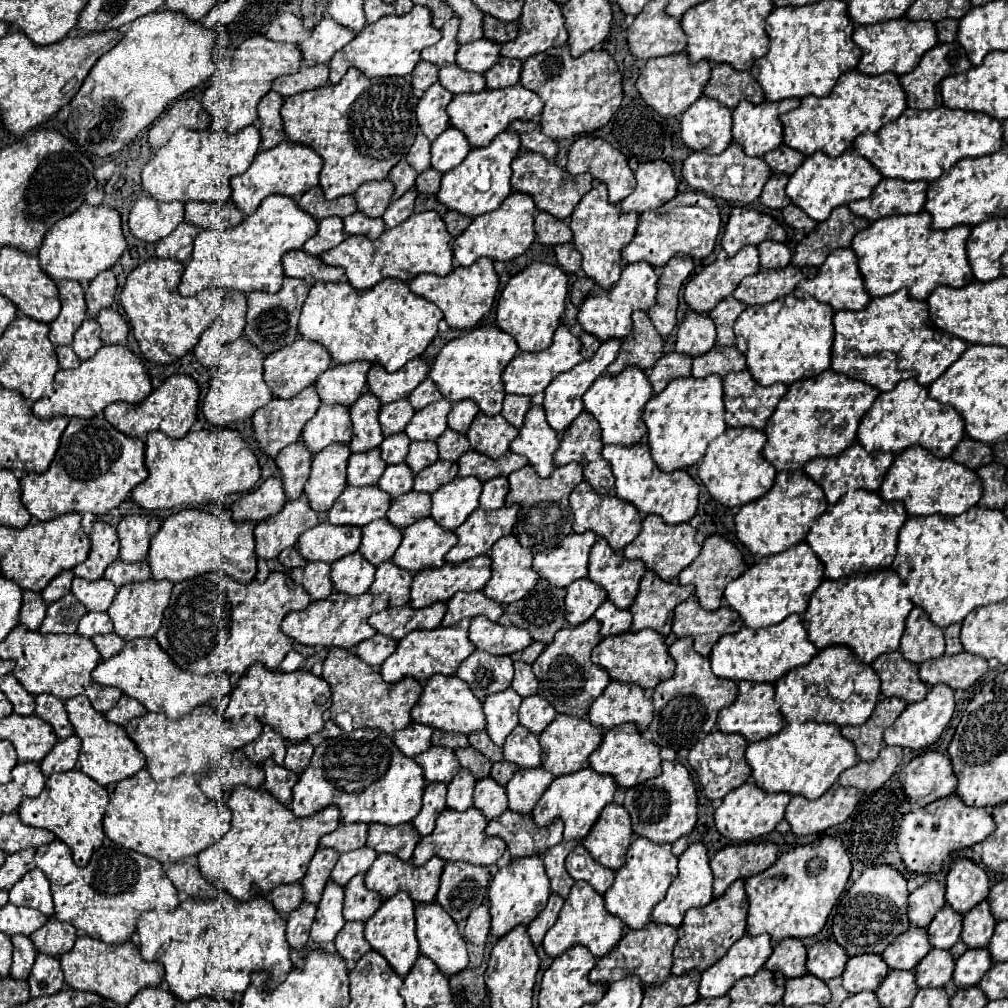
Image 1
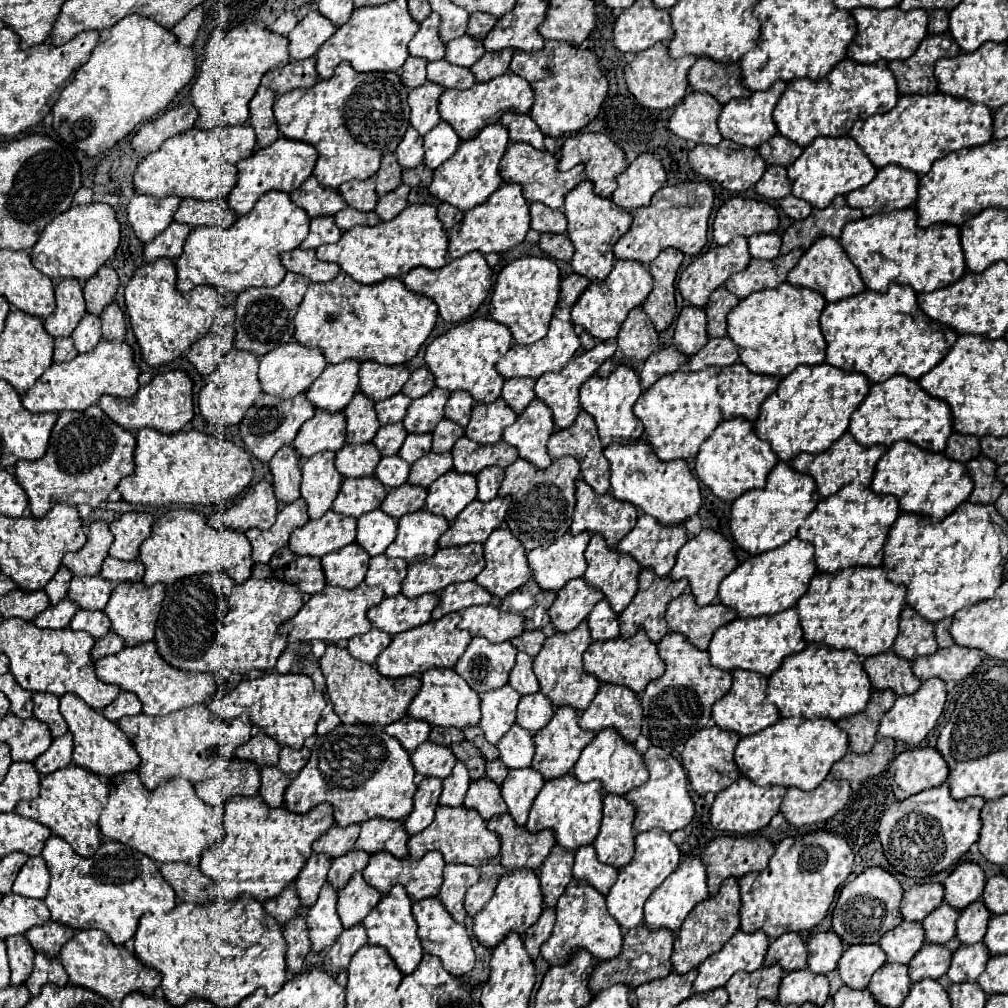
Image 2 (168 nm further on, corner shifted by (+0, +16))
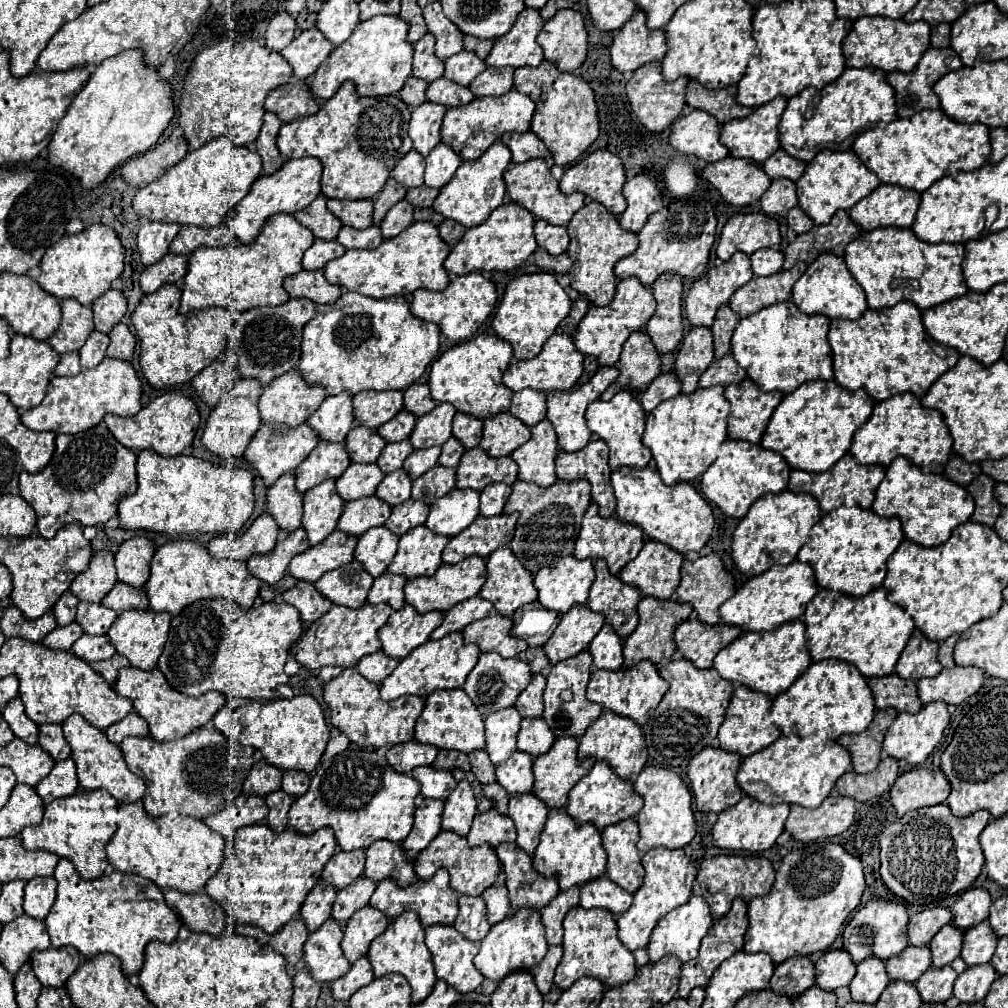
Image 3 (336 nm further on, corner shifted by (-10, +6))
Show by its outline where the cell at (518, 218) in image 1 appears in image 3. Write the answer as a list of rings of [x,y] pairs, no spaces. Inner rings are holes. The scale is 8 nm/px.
[[[516,202],[498,206],[486,222],[476,228],[468,228],[462,240],[452,248],[444,266],[452,274],[470,274],[472,270],[482,272],[504,272],[520,266],[536,250],[534,238],[534,216]]]

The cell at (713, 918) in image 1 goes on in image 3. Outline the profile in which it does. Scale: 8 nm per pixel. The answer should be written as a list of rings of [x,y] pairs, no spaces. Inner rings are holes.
[[[734,898],[730,912],[728,912],[724,918],[714,920],[714,924],[710,926],[708,934],[702,938],[702,944],[700,944],[700,952],[698,952],[698,956],[682,966],[682,978],[680,978],[680,988],[678,988],[678,996],[680,996],[680,998],[688,996],[690,990],[696,988],[696,986],[704,988],[704,986],[708,984],[710,976],[714,974],[714,970],[716,970],[726,958],[730,958],[730,954],[734,954],[736,950],[742,950],[746,928],[748,928],[746,902],[744,902],[742,898]]]

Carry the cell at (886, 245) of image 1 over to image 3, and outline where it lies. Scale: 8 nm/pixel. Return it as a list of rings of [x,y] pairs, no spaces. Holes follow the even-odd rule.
[[[876,228],[864,232],[856,242],[850,242],[844,252],[844,260],[852,276],[866,292],[870,308],[888,308],[896,302],[910,300],[920,310],[938,306],[946,300],[964,296],[968,286],[962,278],[962,244],[928,244],[916,238],[910,228]]]

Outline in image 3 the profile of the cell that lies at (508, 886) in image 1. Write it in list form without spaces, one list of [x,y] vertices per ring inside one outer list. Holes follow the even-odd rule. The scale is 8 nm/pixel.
[[[518,908],[514,914],[506,916],[502,922],[492,924],[484,940],[480,942],[480,952],[474,958],[476,968],[490,980],[502,980],[514,970],[530,970],[540,958],[544,958],[548,950],[548,942],[544,938],[544,924],[540,918],[540,910],[536,908]]]

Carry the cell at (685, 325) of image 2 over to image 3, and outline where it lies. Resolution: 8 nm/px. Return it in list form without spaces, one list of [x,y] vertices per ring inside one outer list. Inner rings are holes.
[[[696,326],[688,332],[674,362],[676,374],[682,382],[682,392],[694,392],[698,388],[698,378],[714,360],[712,332],[706,326]]]

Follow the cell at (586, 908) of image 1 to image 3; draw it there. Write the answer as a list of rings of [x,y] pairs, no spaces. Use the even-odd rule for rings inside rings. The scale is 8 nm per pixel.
[[[574,906],[564,918],[562,946],[564,946],[564,956],[554,974],[554,984],[560,990],[568,988],[574,980],[578,980],[582,976],[594,976],[608,986],[616,986],[616,984],[628,982],[632,978],[632,974],[636,974],[634,956],[632,956],[632,952],[628,952],[626,946],[622,946],[622,942],[618,938],[616,920],[604,908],[586,910],[582,906]]]

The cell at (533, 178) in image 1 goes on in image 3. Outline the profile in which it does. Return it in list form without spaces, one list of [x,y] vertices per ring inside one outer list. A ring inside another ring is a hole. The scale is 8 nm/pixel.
[[[528,160],[522,164],[510,164],[504,172],[504,180],[506,180],[506,188],[508,188],[508,196],[510,200],[522,204],[526,210],[530,210],[534,214],[536,220],[548,220],[552,224],[558,226],[566,226],[570,222],[570,218],[584,206],[586,194],[582,192],[574,192],[574,194],[564,194],[558,186],[558,180],[550,174],[550,168],[546,166],[544,160]]]

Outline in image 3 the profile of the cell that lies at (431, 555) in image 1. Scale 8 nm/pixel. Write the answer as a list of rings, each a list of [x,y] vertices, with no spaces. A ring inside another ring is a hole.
[[[416,526],[400,536],[398,552],[388,566],[388,572],[404,574],[406,578],[432,576],[442,564],[440,554],[448,542],[448,536],[436,534],[428,526]]]

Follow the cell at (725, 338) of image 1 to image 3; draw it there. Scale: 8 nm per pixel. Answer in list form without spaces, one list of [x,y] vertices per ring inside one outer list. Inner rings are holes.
[[[720,306],[718,312],[716,312],[716,318],[714,318],[714,324],[712,324],[712,334],[714,334],[714,352],[716,352],[716,358],[722,358],[726,354],[730,354],[730,338],[732,338],[732,332],[738,324],[740,316],[728,306]]]

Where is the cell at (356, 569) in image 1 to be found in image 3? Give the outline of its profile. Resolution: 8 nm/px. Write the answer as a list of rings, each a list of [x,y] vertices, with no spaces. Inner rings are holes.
[[[352,560],[320,578],[316,588],[332,604],[342,604],[348,608],[360,608],[366,602],[368,590],[374,578],[364,570],[358,560]]]

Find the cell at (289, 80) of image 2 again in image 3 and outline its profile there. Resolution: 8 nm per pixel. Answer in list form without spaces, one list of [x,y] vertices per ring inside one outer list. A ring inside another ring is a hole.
[[[290,78],[288,84],[274,88],[266,98],[266,110],[274,112],[282,122],[292,122],[296,116],[316,114],[318,100],[308,88],[308,80]]]

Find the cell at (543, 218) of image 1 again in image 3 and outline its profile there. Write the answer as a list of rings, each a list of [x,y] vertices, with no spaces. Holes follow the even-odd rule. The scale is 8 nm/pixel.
[[[538,220],[534,226],[536,242],[550,254],[562,254],[568,248],[568,232],[564,226],[554,226],[546,220]]]

